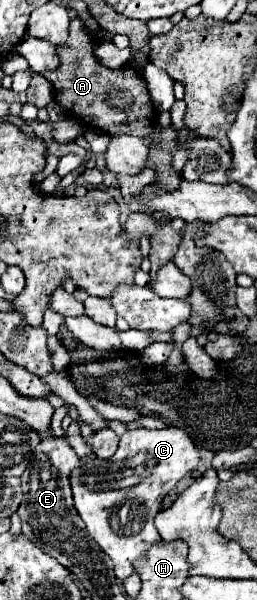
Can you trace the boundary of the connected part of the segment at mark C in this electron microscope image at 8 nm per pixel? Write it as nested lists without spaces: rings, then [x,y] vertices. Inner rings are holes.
[[[134,428],[126,430],[120,436],[118,450],[112,458],[104,462],[136,462],[138,470],[150,470],[146,478],[140,480],[140,484],[128,486],[128,488],[116,488],[116,490],[102,490],[102,488],[92,488],[86,484],[82,474],[90,474],[92,470],[102,470],[102,472],[114,472],[116,468],[112,464],[98,464],[98,466],[80,466],[72,470],[70,474],[70,486],[72,494],[76,500],[76,512],[86,524],[88,534],[100,544],[100,548],[112,558],[114,562],[114,572],[120,580],[128,578],[134,574],[134,560],[140,558],[140,554],[148,552],[150,546],[164,542],[160,534],[156,532],[152,518],[160,510],[162,498],[182,480],[186,474],[190,474],[198,462],[200,454],[190,436],[182,428],[164,428],[164,430],[150,430],[150,428]],[[142,452],[142,458],[138,458]],[[140,514],[142,514],[142,524],[140,524]]]

